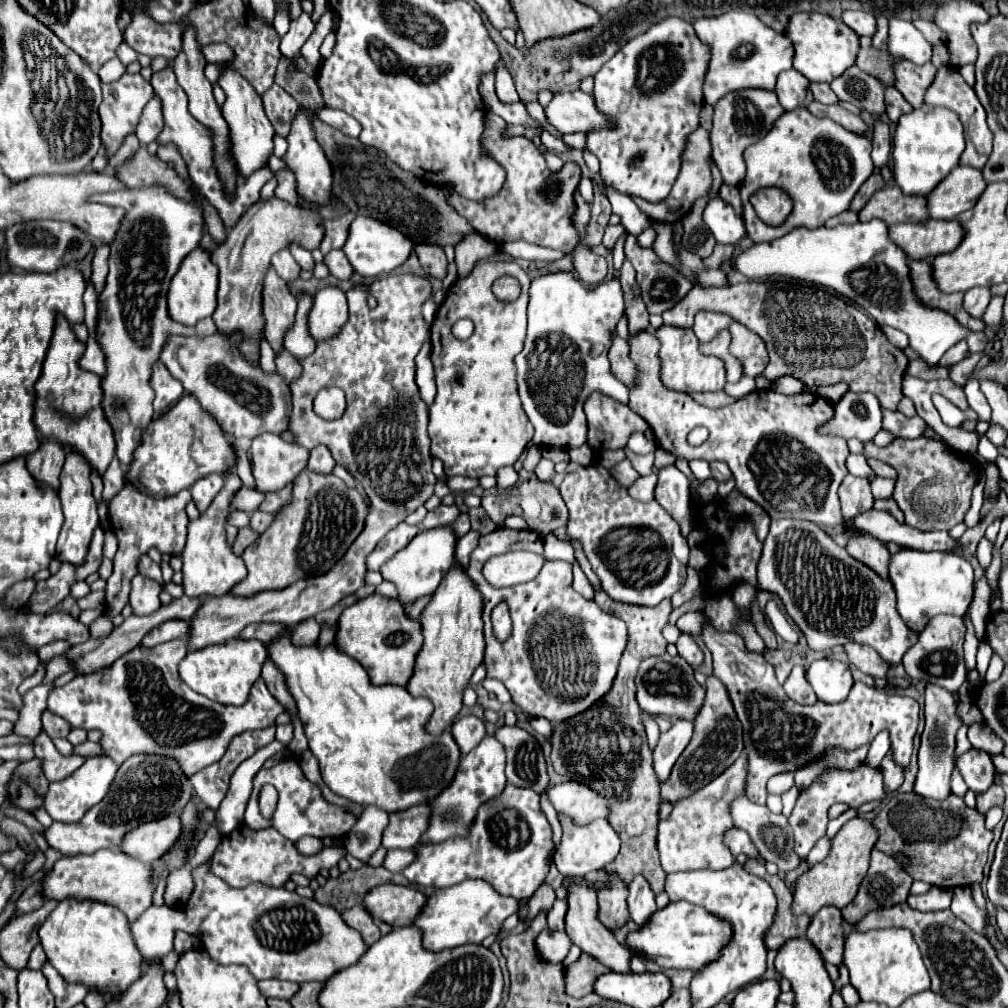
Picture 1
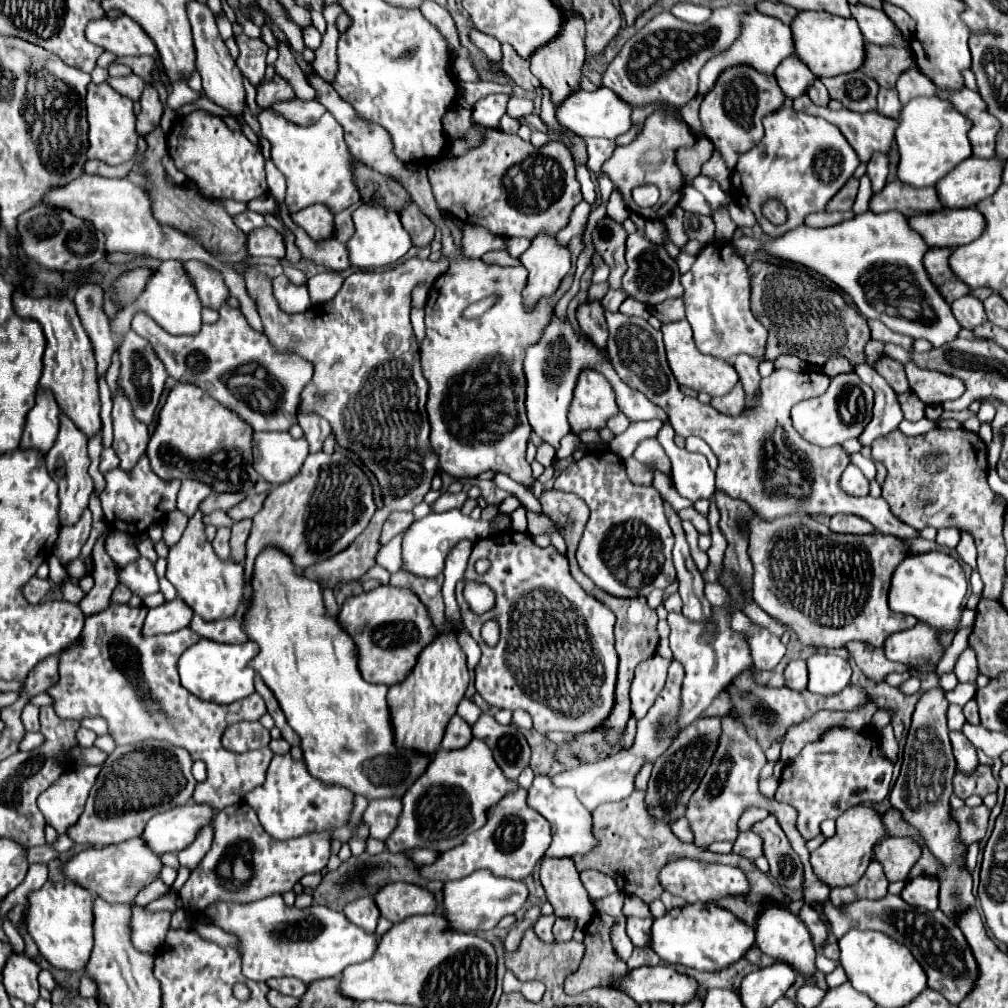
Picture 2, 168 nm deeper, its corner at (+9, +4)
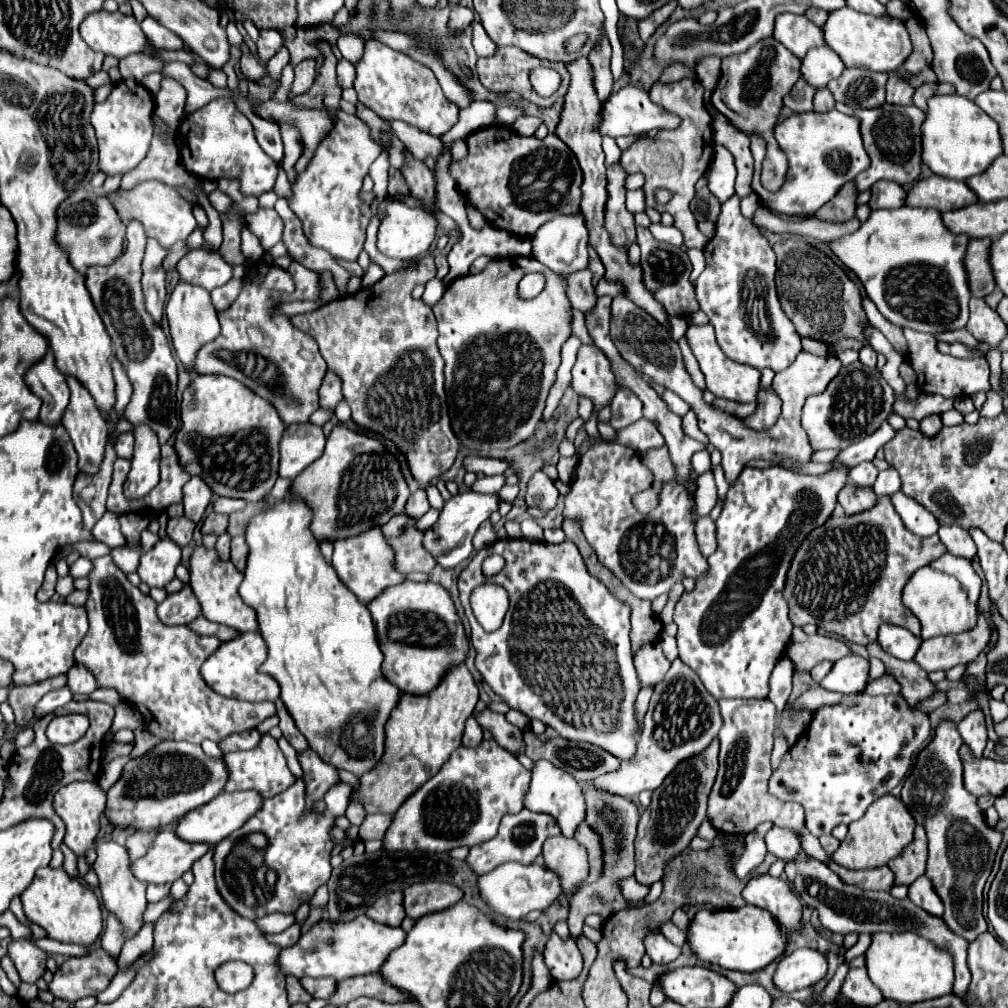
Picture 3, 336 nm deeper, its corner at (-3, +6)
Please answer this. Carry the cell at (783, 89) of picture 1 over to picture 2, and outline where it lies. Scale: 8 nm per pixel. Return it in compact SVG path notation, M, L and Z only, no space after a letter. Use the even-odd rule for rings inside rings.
M796 54L788 56L776 68L774 74L776 74L776 80L778 80L782 92L790 100L804 94L808 90L808 86L812 86L812 82L816 80L816 76L812 76L812 70L808 70L808 66L804 62L800 62L800 58L796 58Z

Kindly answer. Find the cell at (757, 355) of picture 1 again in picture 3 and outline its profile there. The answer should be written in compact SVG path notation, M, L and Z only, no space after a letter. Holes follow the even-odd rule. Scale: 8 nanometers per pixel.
M760 386L758 398L756 398L756 410L754 410L754 414L750 414L744 420L744 424L748 424L750 428L756 428L756 430L770 428L780 416L780 406L782 406L782 400L778 398L778 394L772 388Z

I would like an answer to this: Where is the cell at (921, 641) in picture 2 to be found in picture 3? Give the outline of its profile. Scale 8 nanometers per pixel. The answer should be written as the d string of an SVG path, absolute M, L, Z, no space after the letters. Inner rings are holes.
M882 624L880 626L878 642L884 648L884 652L888 652L900 660L912 660L916 656L918 648L922 646L920 636L914 636L906 628L900 628L894 624Z

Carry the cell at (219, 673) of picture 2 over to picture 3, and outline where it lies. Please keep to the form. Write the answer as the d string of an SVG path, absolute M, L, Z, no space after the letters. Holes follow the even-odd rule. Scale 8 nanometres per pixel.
M248 632L240 634L236 640L222 642L218 650L206 658L206 662L200 668L200 674L204 682L220 696L226 698L238 698L238 700L250 700L250 702L262 702L262 700L276 700L280 696L280 686L278 682L268 676L258 672L260 662L266 660L266 642L258 632Z

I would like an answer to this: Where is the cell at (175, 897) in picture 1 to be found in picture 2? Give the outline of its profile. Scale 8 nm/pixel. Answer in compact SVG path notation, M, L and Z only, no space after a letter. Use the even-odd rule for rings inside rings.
M156 880L156 882L152 882L148 888L144 888L144 890L134 898L134 904L144 906L144 904L148 904L148 902L152 902L152 900L164 896L166 892L170 892L170 888L166 888L162 880Z

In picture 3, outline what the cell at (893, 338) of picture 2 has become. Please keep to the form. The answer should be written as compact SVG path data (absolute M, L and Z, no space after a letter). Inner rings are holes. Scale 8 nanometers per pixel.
M904 328L904 336L908 340L908 360L912 368L918 374L918 388L926 394L940 394L944 398L956 398L956 396L972 396L980 390L990 390L990 368L986 360L980 358L954 358L938 352L936 338L932 334L920 334L916 330Z

